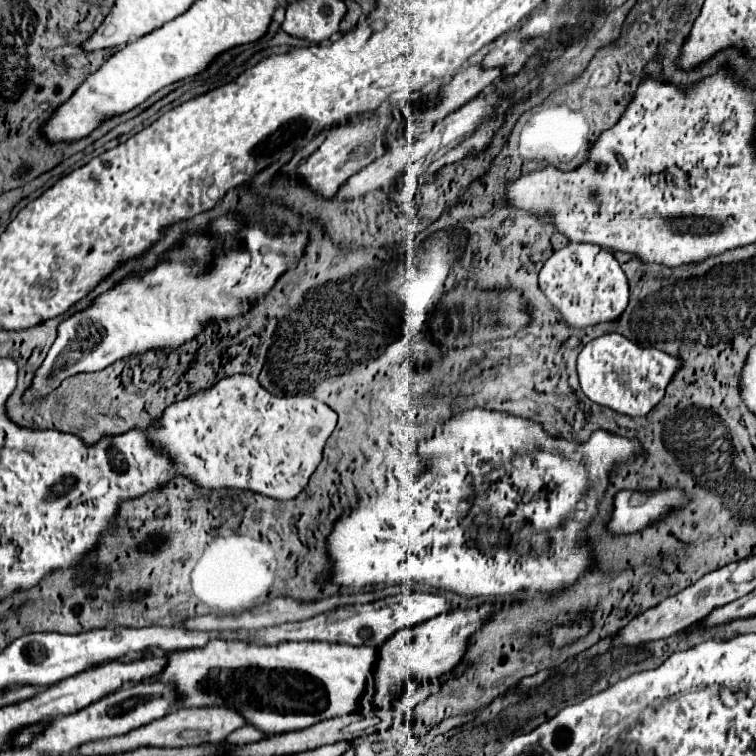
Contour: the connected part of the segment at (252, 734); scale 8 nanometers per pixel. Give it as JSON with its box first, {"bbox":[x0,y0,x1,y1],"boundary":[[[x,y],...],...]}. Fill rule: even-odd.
{"bbox":[226,726,264,746],"boundary":[[[244,726],[244,728],[234,730],[234,732],[228,736],[226,742],[242,746],[242,744],[250,744],[250,742],[254,742],[254,740],[262,740],[262,738],[264,738],[264,734],[258,732],[254,726]]]}

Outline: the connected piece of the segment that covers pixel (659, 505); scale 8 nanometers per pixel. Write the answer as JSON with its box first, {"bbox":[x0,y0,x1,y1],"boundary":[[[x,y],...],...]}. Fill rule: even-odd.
{"bbox":[608,490,686,534],"boundary":[[[622,490],[614,500],[614,512],[608,528],[614,534],[632,534],[654,524],[666,510],[680,508],[686,502],[682,490],[630,492]]]}

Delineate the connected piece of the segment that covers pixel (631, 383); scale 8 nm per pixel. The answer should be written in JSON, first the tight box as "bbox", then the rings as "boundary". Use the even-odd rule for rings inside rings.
{"bbox":[578,332,680,416],"boundary":[[[618,332],[590,340],[578,354],[578,378],[582,392],[592,402],[628,416],[648,414],[662,400],[666,386],[680,368],[680,358],[658,348],[640,348],[636,342]]]}

